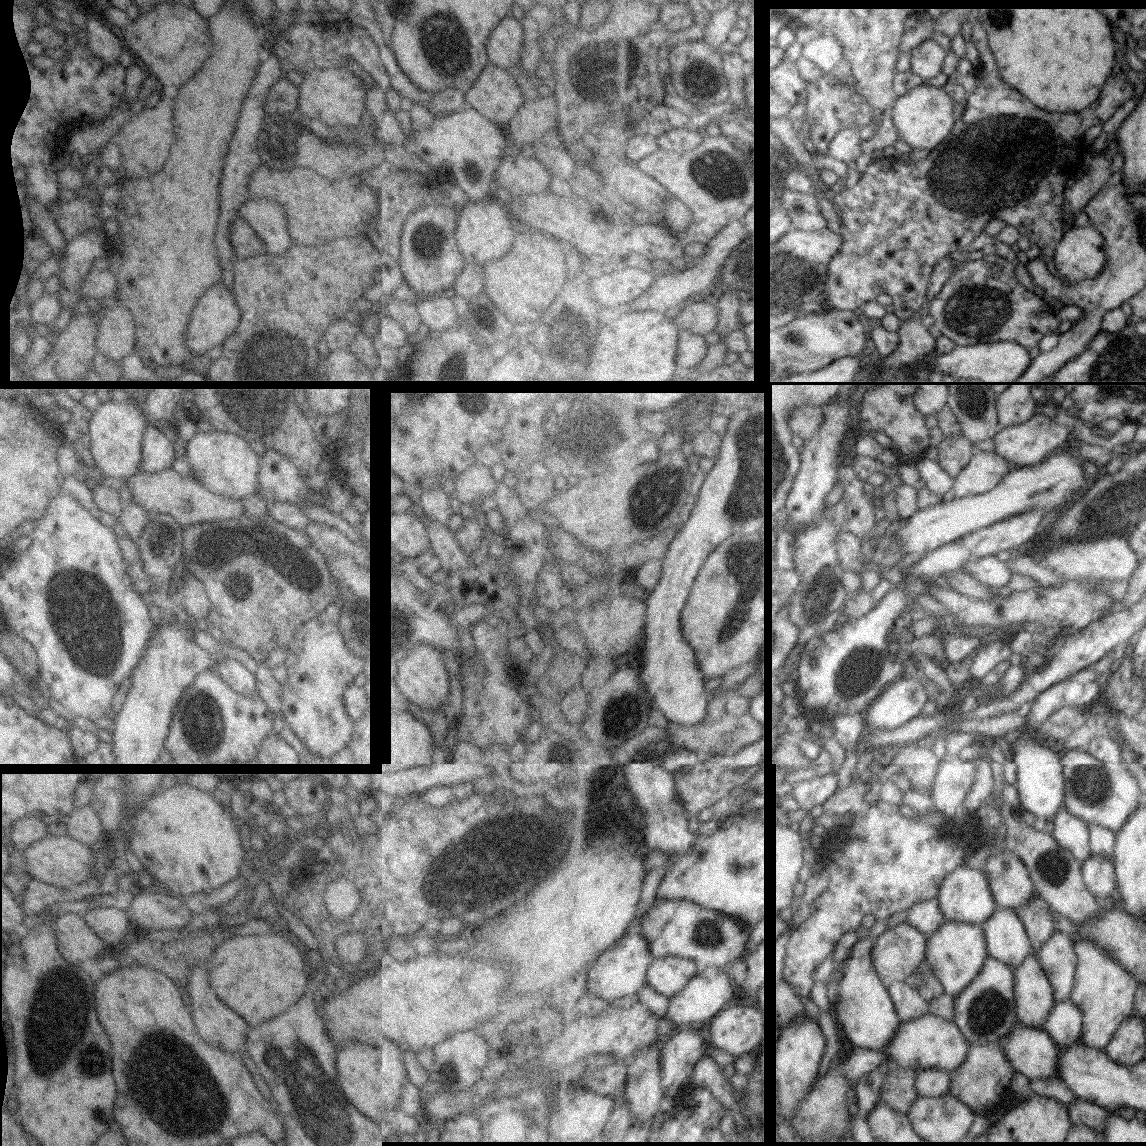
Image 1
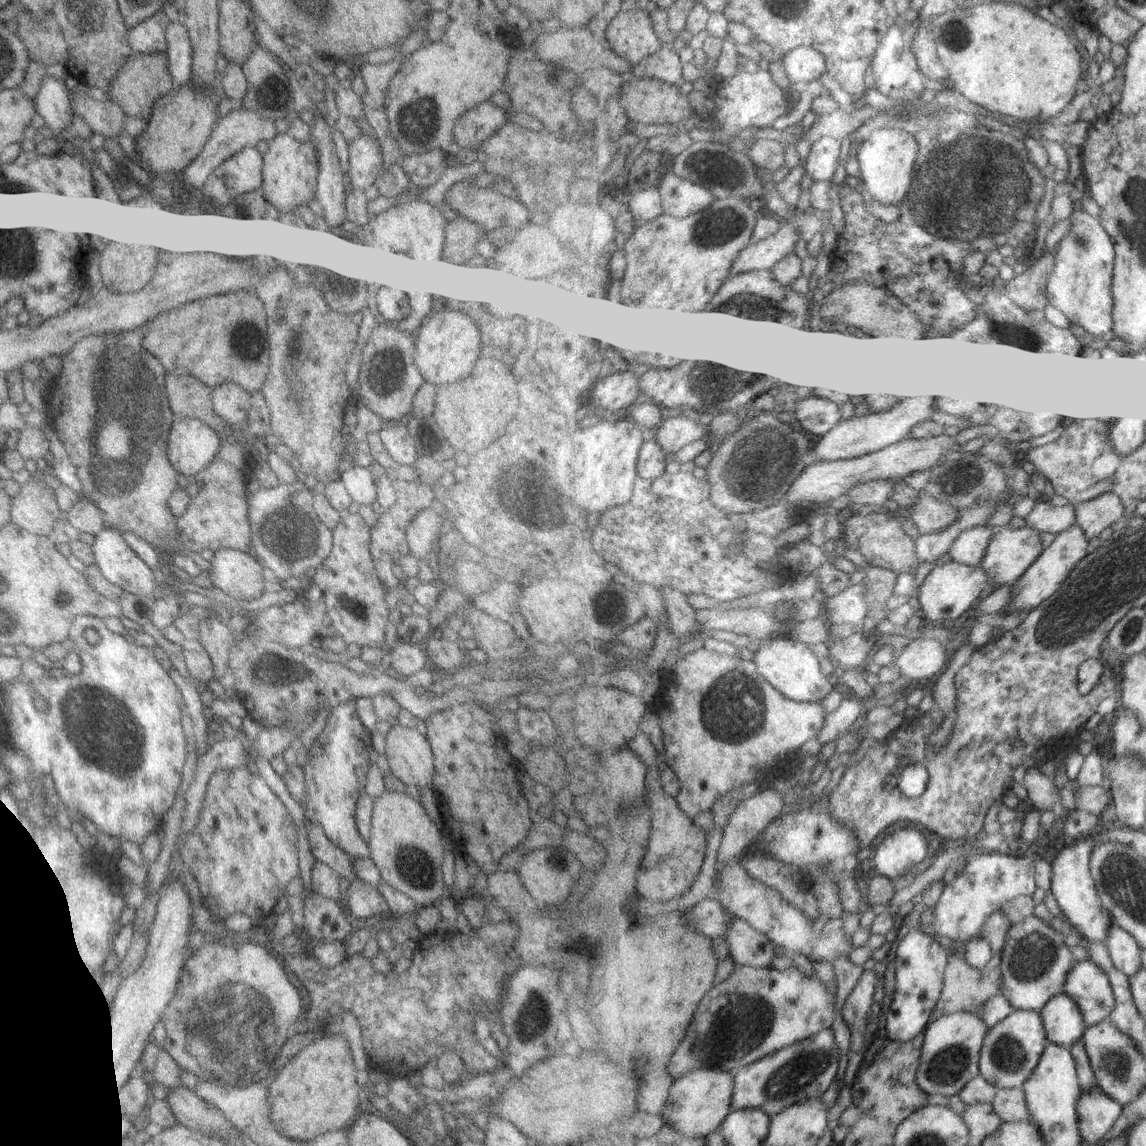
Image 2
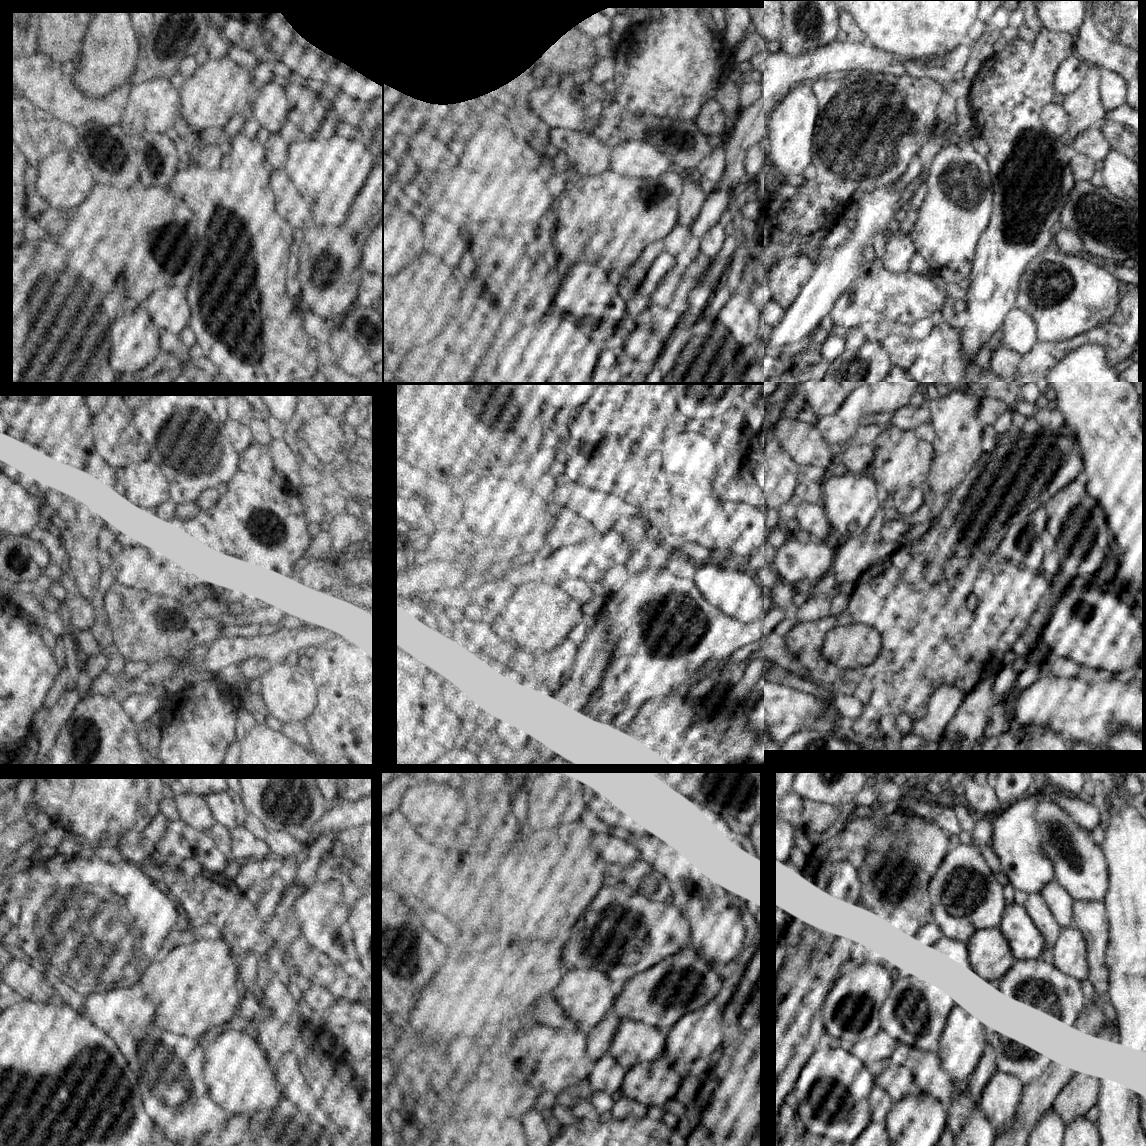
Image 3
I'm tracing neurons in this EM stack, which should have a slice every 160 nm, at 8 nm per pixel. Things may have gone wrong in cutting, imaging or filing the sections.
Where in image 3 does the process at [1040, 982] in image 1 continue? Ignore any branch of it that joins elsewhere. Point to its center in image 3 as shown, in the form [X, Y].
[1001, 1100]

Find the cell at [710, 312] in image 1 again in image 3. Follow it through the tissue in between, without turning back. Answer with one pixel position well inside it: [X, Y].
[643, 343]

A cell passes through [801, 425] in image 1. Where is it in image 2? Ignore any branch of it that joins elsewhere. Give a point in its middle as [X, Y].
[750, 475]

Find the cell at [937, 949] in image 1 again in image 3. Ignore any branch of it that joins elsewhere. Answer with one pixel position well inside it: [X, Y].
[917, 1013]

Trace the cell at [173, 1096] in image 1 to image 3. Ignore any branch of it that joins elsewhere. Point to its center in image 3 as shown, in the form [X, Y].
[62, 1097]

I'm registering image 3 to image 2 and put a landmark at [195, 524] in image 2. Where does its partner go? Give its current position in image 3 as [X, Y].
[104, 437]

